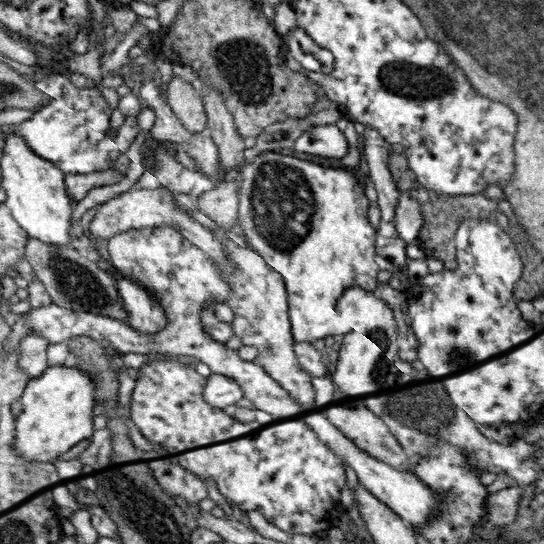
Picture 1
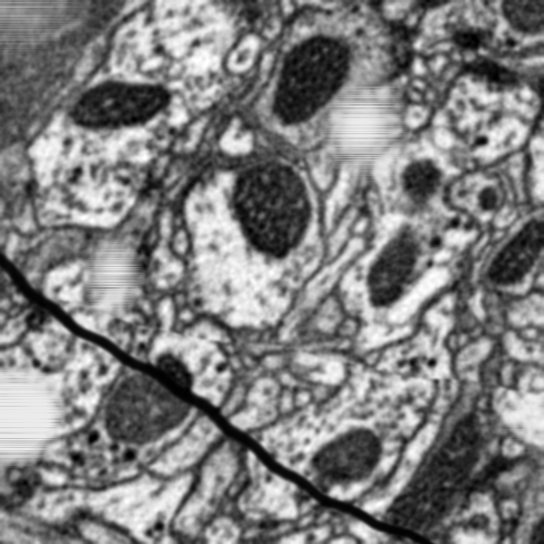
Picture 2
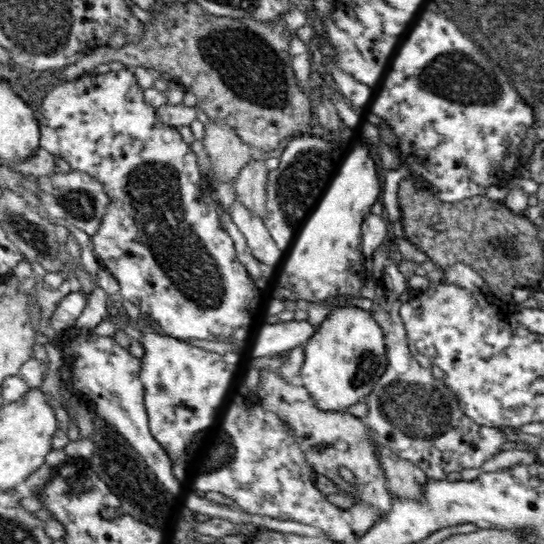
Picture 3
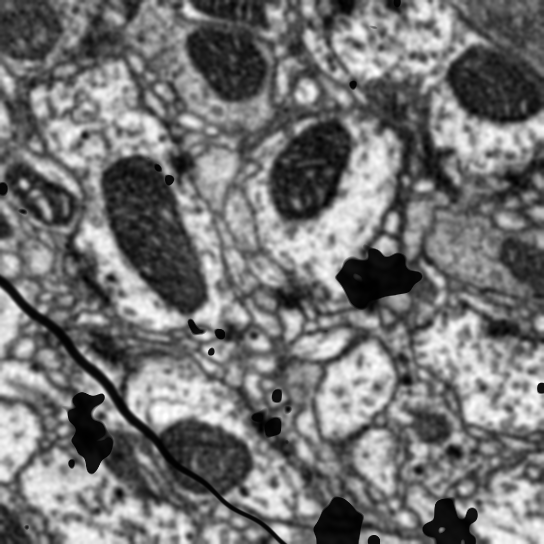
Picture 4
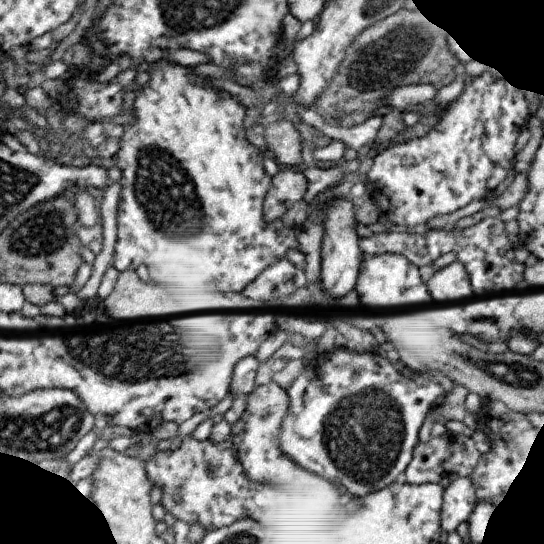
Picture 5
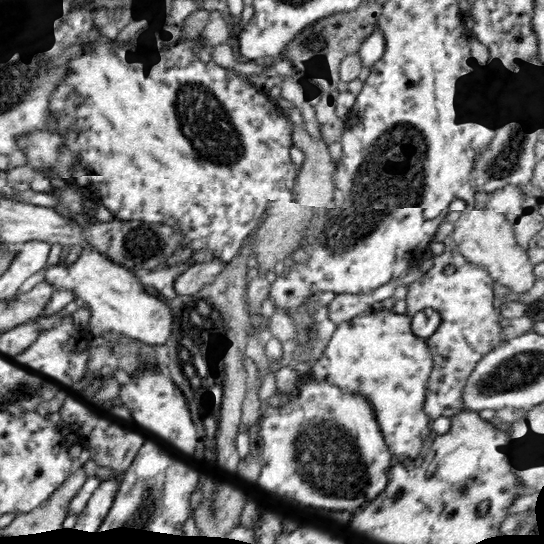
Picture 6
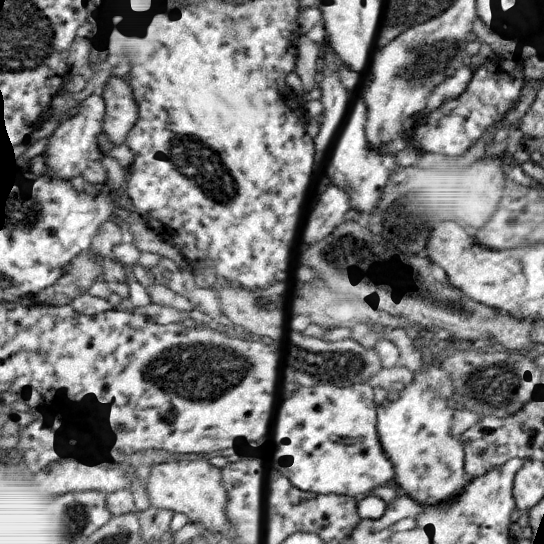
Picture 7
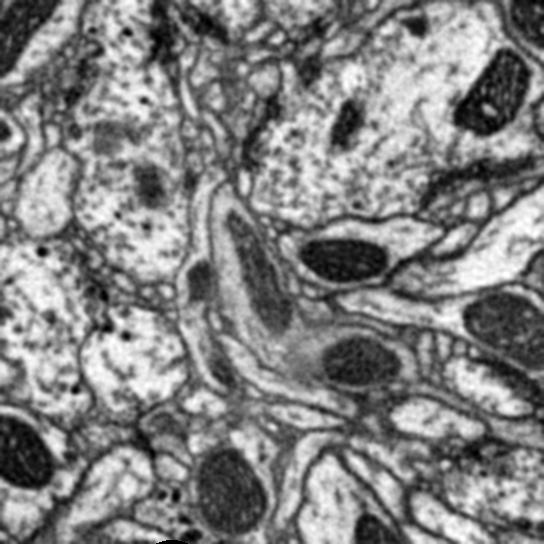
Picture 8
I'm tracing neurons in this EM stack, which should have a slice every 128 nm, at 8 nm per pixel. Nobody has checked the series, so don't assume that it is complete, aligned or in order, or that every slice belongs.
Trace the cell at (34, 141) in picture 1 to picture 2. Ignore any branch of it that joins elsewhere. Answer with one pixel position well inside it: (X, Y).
(416, 247)

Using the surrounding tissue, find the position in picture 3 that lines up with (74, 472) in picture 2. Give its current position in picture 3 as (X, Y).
(483, 463)

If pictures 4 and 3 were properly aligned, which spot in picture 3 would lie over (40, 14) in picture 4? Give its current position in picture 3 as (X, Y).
(52, 15)

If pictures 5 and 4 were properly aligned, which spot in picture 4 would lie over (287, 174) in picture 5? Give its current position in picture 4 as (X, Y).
(399, 247)

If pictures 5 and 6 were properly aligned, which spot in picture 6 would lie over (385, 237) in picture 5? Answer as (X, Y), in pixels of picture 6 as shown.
(115, 350)

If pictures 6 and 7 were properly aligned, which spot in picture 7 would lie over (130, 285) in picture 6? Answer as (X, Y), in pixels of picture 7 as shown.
(333, 177)

